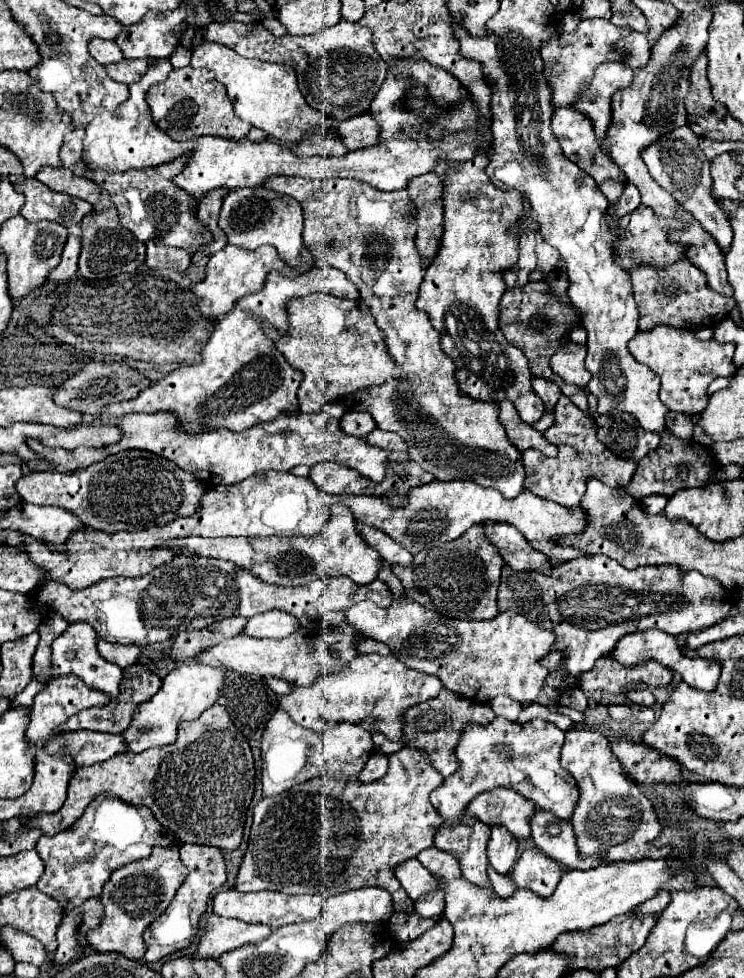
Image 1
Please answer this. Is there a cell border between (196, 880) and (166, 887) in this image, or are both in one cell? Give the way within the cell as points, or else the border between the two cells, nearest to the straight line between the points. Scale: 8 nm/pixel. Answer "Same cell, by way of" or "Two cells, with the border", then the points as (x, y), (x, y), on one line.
Two cells, with the border (162, 915), (171, 904), (177, 889), (181, 887), (188, 875), (188, 869), (181, 863), (180, 856)

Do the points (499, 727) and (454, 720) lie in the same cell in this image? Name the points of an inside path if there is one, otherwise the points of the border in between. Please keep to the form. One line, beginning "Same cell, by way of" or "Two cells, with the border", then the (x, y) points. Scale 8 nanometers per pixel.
Two cells, with the border (458, 761), (455, 755), (453, 755), (453, 751), (460, 741), (461, 731), (466, 727), (466, 724), (470, 722), (489, 724), (496, 716)

